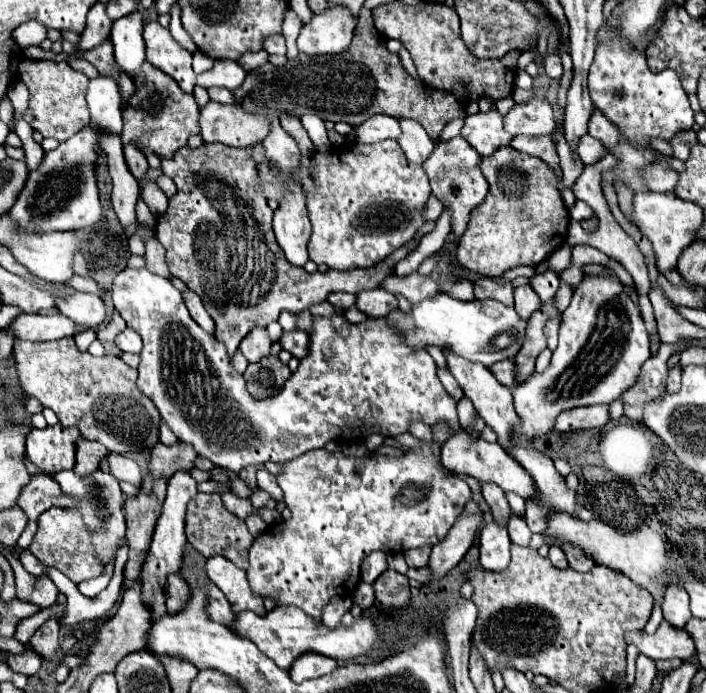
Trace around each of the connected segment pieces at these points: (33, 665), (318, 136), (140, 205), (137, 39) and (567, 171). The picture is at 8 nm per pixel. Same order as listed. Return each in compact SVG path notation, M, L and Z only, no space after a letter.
M28 647L22 655L10 655L7 658L7 665L14 673L34 675L40 669L40 665L42 665L42 657Z
M304 115L304 117L300 117L300 121L302 121L304 129L308 131L308 135L310 135L316 151L330 151L332 145L328 141L324 121L320 117L316 117L316 115Z
M142 198L138 199L135 210L137 222L139 224L146 225L151 228L155 226L156 223L155 217L149 210L146 203L142 200Z
M140 11L134 15L126 15L112 23L110 39L114 43L114 55L122 71L128 75L136 75L144 63L144 39L142 39L144 17Z
M560 137L556 151L558 151L560 167L562 167L562 173L564 173L564 185L570 187L580 177L580 173L584 169L584 163L578 161L578 159L574 159L574 155L572 155L572 151L570 151L570 147L568 147L568 143L566 143L564 137Z

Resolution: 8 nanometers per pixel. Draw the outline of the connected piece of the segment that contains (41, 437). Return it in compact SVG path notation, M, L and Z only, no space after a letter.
M60 423L46 429L32 429L26 439L26 455L46 473L72 469L76 463L78 437L80 431L76 427L64 427Z

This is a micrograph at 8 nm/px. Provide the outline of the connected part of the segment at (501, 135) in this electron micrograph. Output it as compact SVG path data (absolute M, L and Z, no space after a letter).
M478 111L474 115L468 115L460 135L482 157L490 157L498 147L508 145L510 139L512 139L512 135L504 131L502 115L498 111L488 111L488 113Z

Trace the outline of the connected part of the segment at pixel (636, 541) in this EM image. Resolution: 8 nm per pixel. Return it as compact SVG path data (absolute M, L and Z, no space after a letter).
M554 515L554 521L550 519L550 527L546 527L544 537L548 539L556 537L560 541L572 543L574 547L582 549L588 557L592 557L596 565L604 565L610 567L612 571L628 575L628 579L632 579L638 587L646 589L654 597L654 605L662 605L666 579L670 575L670 563L662 537L650 527L640 527L638 531L632 533L620 533L612 525L606 525L598 519L582 521L570 515Z

